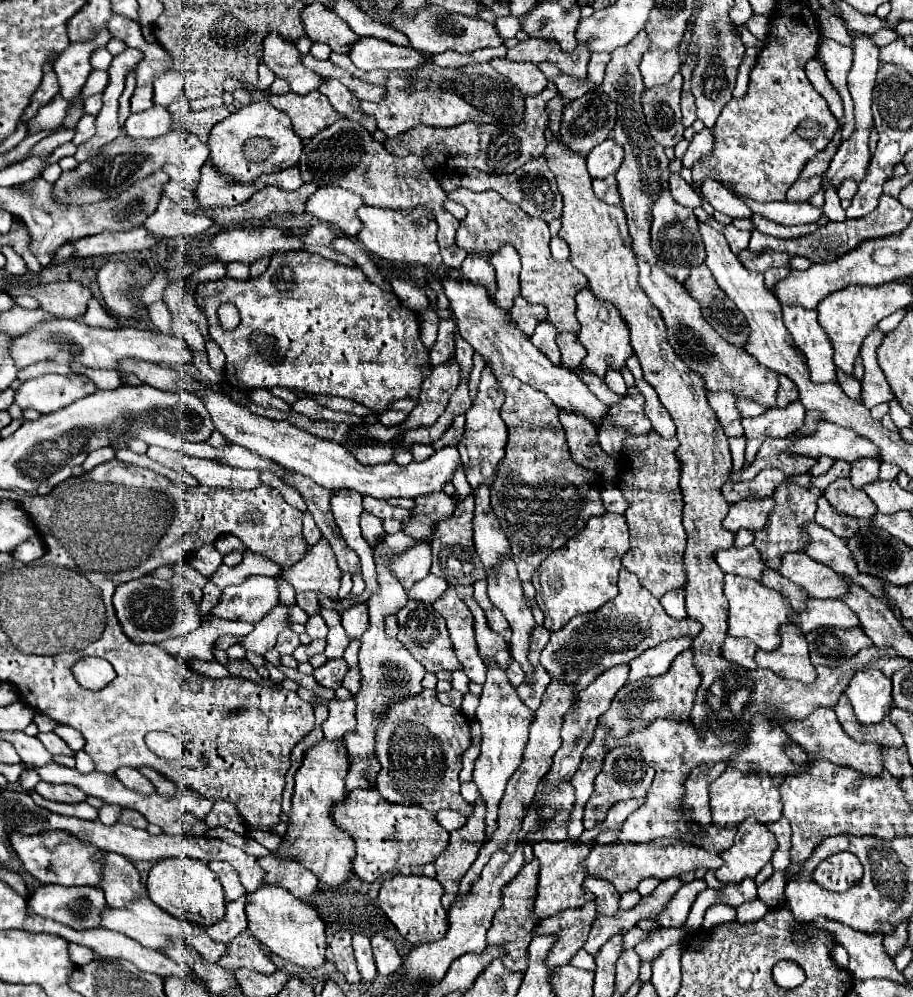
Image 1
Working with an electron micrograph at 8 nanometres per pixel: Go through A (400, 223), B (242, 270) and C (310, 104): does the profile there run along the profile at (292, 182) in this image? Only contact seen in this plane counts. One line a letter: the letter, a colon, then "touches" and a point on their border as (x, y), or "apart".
A: apart
B: apart
C: apart

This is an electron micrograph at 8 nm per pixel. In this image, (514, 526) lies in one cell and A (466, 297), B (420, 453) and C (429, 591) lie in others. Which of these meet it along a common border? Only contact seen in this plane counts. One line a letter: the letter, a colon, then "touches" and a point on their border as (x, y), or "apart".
A: touches (532, 387)
B: apart
C: apart

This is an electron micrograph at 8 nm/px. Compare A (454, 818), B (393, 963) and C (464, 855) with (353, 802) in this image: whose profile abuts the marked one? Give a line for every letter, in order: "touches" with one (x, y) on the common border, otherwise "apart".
A: touches (441, 824)
B: apart
C: touches (442, 851)

